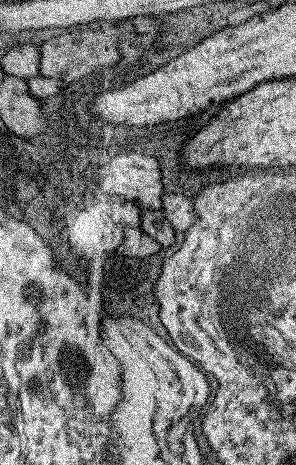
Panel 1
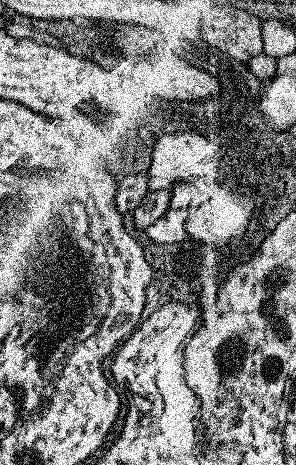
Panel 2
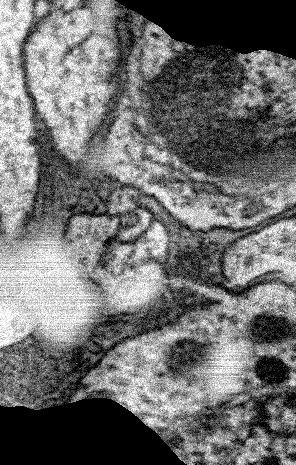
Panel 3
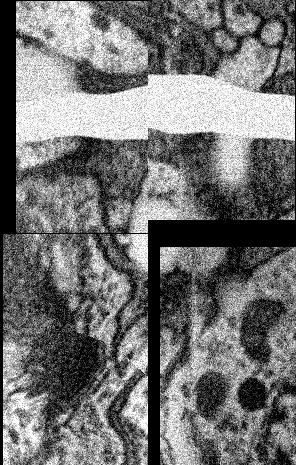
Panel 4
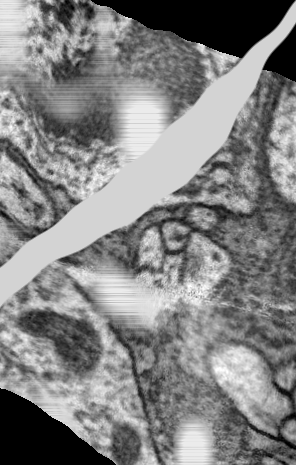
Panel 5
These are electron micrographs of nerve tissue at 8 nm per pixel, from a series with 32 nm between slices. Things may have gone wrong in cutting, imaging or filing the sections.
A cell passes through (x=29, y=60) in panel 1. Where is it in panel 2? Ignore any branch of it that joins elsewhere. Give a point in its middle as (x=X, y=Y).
(x=279, y=41)

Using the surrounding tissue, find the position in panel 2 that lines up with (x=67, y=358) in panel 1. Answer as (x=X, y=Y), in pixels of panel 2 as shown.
(x=238, y=343)

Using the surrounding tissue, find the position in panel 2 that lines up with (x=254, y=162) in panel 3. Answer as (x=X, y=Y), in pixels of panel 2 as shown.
(x=70, y=307)

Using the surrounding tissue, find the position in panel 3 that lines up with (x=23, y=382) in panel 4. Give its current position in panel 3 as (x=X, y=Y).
(x=285, y=118)

